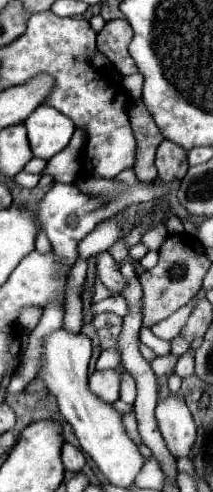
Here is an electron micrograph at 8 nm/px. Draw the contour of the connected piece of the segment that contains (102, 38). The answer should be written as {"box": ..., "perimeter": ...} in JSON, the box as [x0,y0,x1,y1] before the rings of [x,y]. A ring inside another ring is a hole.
{"box":[97,19,137,77],"perimeter":[[[125,19],[109,21],[103,31],[97,35],[97,49],[115,65],[115,69],[127,77],[137,73],[135,61],[131,61],[131,55],[127,51],[127,45],[131,43],[133,29]]]}

